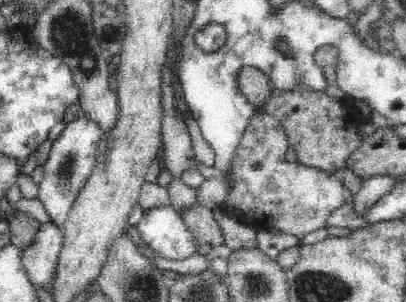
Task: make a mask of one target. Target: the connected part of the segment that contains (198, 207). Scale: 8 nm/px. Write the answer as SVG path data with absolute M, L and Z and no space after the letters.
M197 202L182 218L184 224L201 242L210 244L212 247L224 242L223 232L210 207Z

